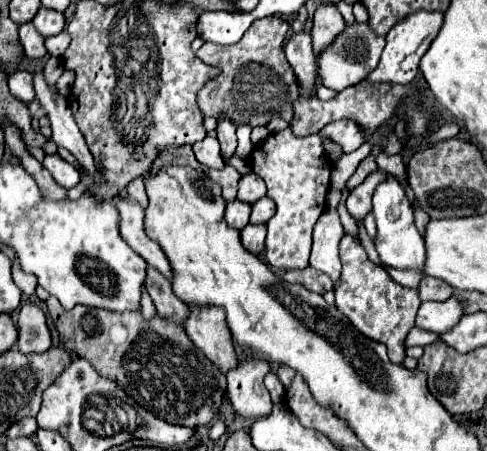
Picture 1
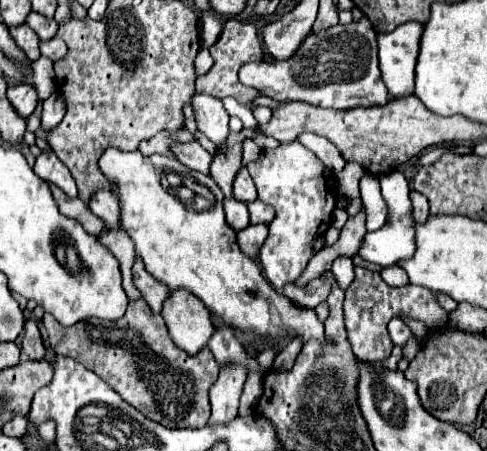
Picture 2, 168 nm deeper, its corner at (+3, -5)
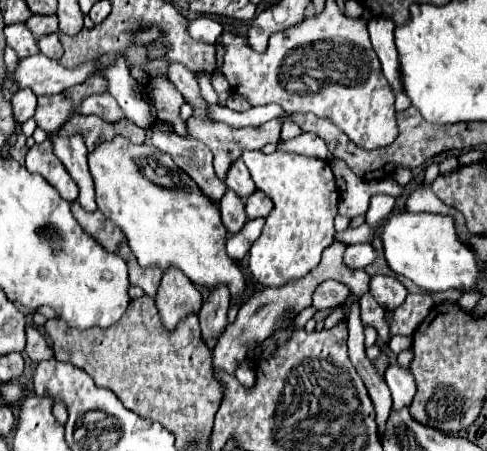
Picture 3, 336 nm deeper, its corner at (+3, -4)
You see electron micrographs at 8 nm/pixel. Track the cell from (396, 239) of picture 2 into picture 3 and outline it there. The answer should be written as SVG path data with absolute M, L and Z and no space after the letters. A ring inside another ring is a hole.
M351 244L345 252L345 262L349 268L365 268L377 258L377 250L371 244Z

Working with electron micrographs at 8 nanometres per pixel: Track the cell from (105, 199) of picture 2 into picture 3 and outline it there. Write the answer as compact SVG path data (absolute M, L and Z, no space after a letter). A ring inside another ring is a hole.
M51 136L51 140L53 140L53 146L55 146L57 158L63 162L63 166L67 168L67 172L71 174L71 178L79 186L77 202L87 212L95 212L97 210L95 182L93 182L93 176L91 176L89 166L87 166L87 148L85 148L83 138L77 138L77 136L73 136L73 138Z

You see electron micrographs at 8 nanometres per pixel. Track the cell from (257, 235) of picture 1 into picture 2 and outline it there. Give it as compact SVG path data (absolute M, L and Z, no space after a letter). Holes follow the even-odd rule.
M249 225L237 233L237 245L247 257L255 257L267 239L267 225Z

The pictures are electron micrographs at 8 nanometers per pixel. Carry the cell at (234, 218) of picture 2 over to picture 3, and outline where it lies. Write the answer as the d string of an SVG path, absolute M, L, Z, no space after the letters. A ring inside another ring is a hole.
M227 190L223 194L223 198L219 200L219 210L221 210L223 224L231 234L239 232L245 226L245 222L247 222L245 204L237 194L233 194L233 190Z

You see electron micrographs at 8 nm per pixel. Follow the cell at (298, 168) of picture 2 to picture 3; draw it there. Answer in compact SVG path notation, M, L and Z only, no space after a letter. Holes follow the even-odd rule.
M255 150L243 152L241 158L249 168L257 190L265 192L275 204L261 236L249 252L249 270L263 286L281 288L311 272L319 264L323 248L335 238L333 218L337 216L339 202L335 176L325 160L293 152L263 154L261 150Z

